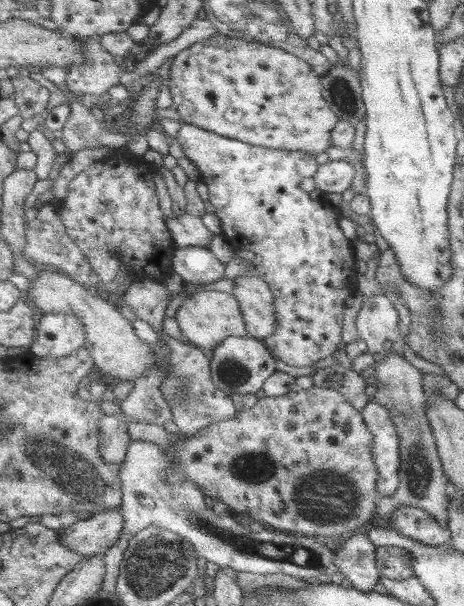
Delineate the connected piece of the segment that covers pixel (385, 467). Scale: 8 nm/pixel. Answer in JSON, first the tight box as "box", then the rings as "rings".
{"box":[360,400,398,498],"rings":[[[369,400],[360,413],[372,435],[371,455],[378,473],[375,490],[378,497],[388,498],[398,486],[398,433],[381,404]]]}

